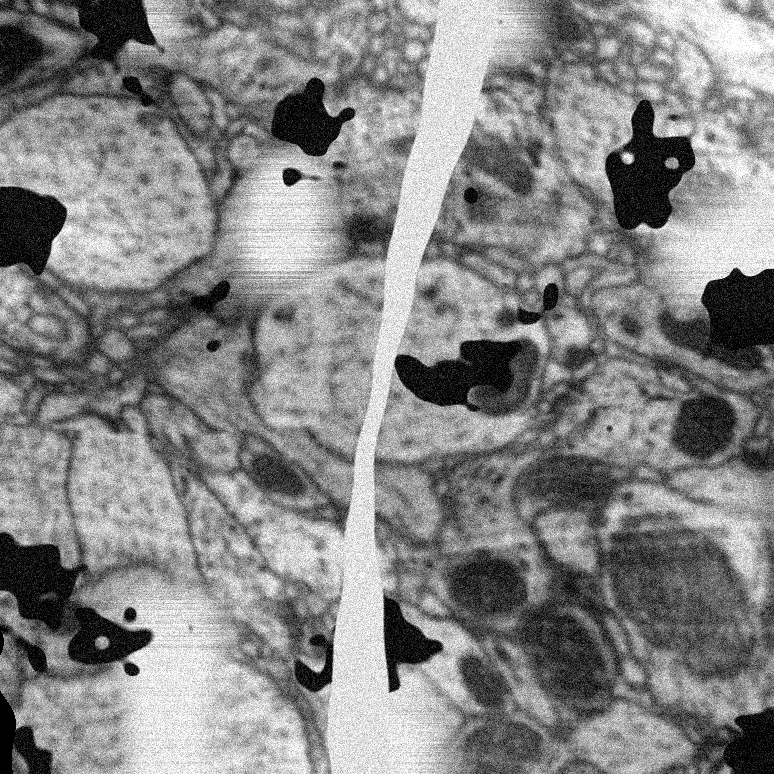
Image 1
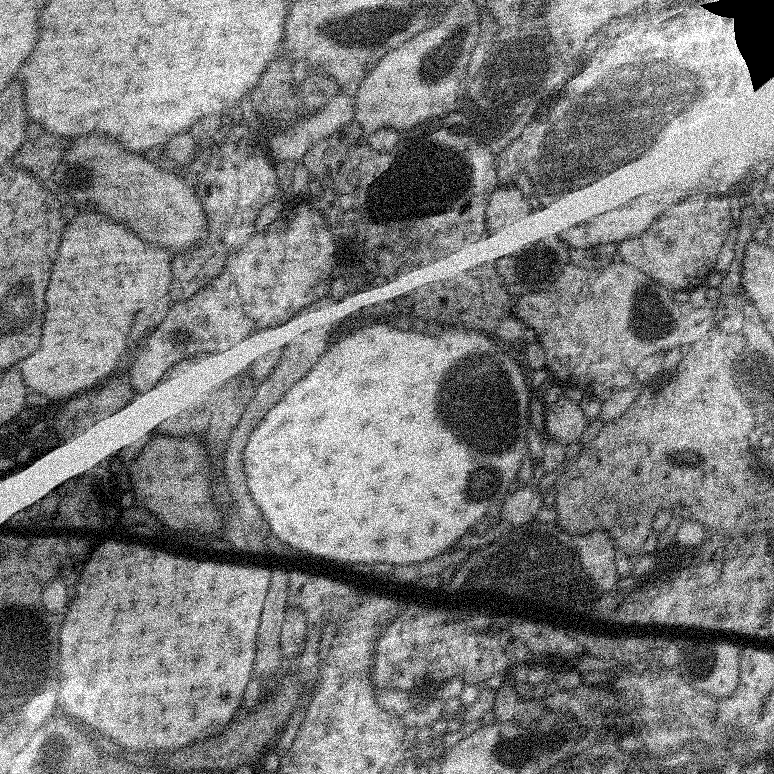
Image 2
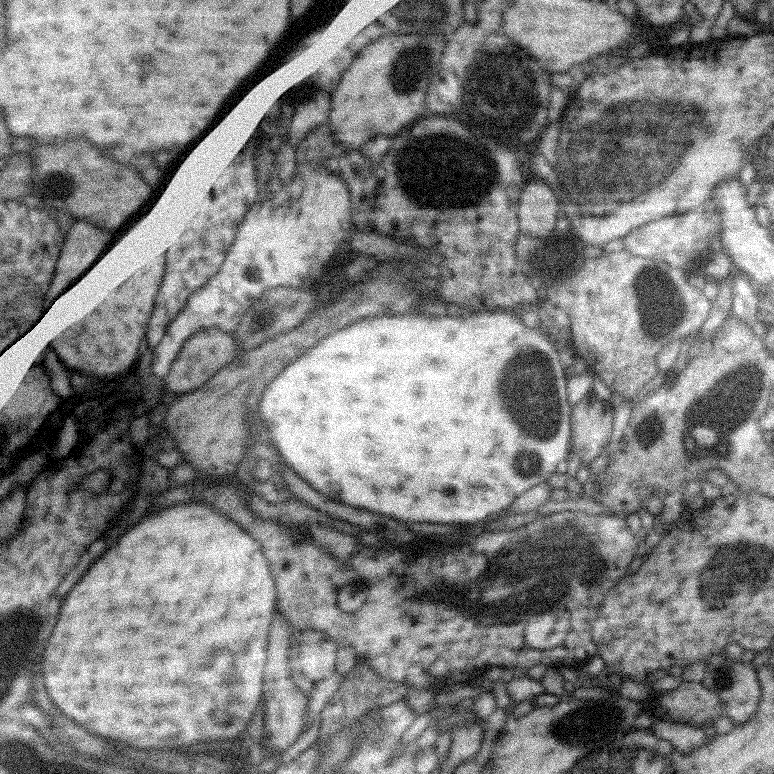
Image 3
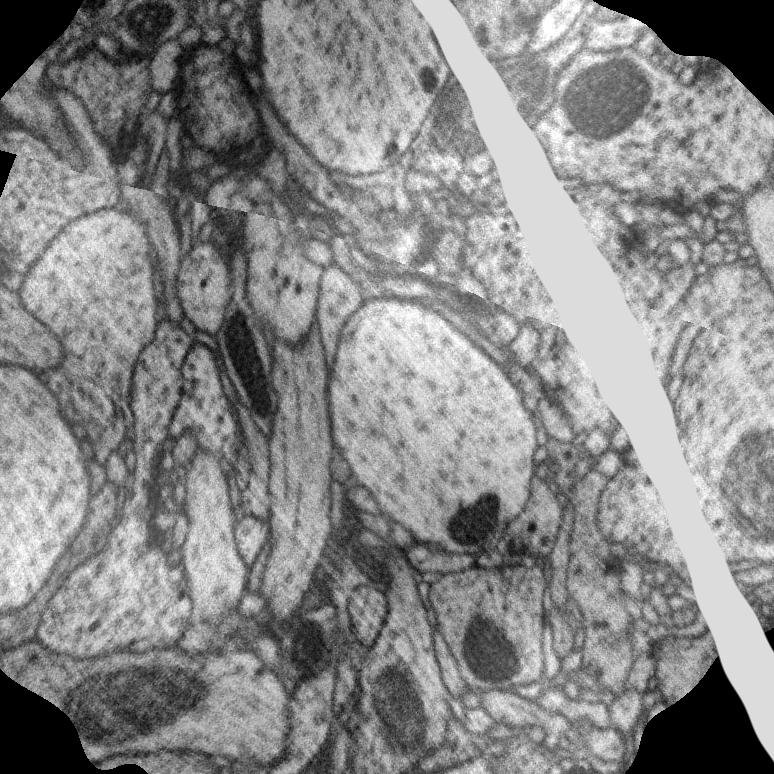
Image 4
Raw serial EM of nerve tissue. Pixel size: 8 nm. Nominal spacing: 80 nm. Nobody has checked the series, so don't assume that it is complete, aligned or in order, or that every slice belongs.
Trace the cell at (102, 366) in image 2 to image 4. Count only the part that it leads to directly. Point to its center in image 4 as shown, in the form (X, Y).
(93, 293)

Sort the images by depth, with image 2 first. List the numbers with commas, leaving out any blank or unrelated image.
2, 3, 1, 4

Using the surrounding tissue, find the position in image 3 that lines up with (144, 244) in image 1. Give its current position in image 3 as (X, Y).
(198, 562)

